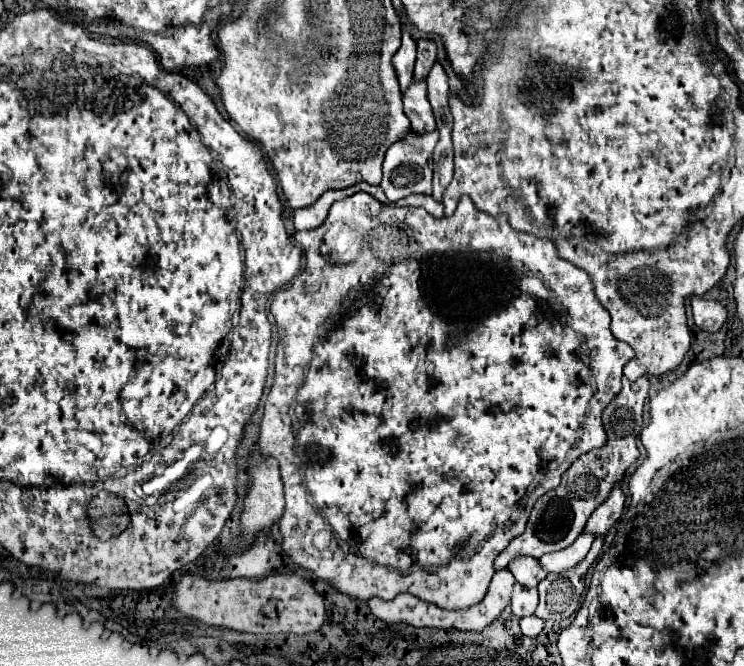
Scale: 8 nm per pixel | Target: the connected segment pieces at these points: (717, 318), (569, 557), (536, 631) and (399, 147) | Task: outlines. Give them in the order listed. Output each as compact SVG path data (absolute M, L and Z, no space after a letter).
M692 299L692 315L694 315L694 323L708 333L718 331L724 321L728 319L728 311L722 303L718 301L708 301L708 299Z
M582 531L582 535L578 535L578 539L570 547L566 547L562 551L556 551L556 553L542 555L540 563L548 573L560 573L564 569L570 569L586 557L586 553L590 551L592 541L594 541L594 535L590 535L588 531Z
M536 615L522 617L522 619L520 619L520 629L522 629L522 633L528 635L528 637L538 637L538 635L542 633L542 629L544 629L544 621L542 621L540 617L536 617Z
M430 131L430 133L406 133L404 139L400 139L398 143L392 143L386 151L386 159L384 159L384 177L380 187L384 189L386 197L390 201L398 201L406 195L412 193L432 193L432 153L434 147L438 143L438 131Z

